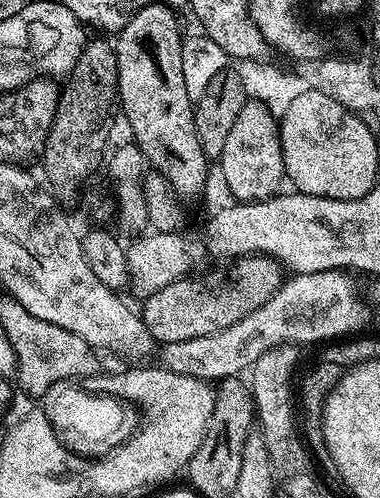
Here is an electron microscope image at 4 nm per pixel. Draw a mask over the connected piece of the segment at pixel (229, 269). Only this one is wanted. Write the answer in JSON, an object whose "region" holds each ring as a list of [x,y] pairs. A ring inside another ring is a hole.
{"region":[[[251,253],[248,257],[241,257],[238,259],[228,260],[220,269],[215,269],[212,273],[207,273],[204,277],[199,277],[200,275],[188,275],[177,279],[173,283],[169,283],[169,287],[161,287],[161,291],[156,293],[151,293],[142,302],[143,309],[141,308],[141,316],[145,327],[149,331],[149,335],[157,343],[162,343],[163,345],[168,345],[169,343],[181,343],[181,339],[197,339],[197,335],[213,335],[213,331],[225,331],[225,327],[233,327],[233,323],[239,322],[241,319],[245,319],[245,315],[249,315],[253,311],[257,311],[257,307],[261,307],[270,297],[273,296],[279,288],[284,283],[285,280],[285,269],[278,261],[273,257],[267,257],[264,253]]]}

